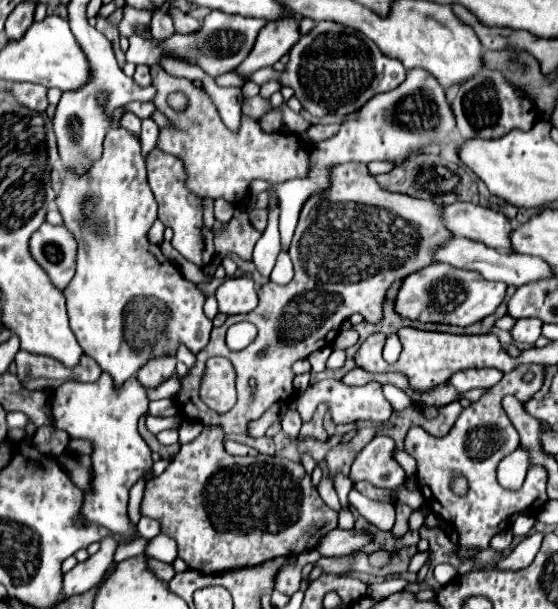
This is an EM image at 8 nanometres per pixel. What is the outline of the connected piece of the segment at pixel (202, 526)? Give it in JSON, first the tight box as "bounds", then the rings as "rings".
{"bounds":[140,427,338,573],"rings":[[[204,427],[194,441],[180,445],[180,453],[170,461],[168,469],[146,483],[140,503],[140,513],[160,521],[162,533],[176,539],[178,557],[192,569],[214,573],[230,567],[260,565],[276,557],[296,557],[314,549],[310,539],[320,539],[338,525],[338,513],[320,499],[302,463],[276,455],[234,457],[224,451],[222,437],[220,427]]]}

